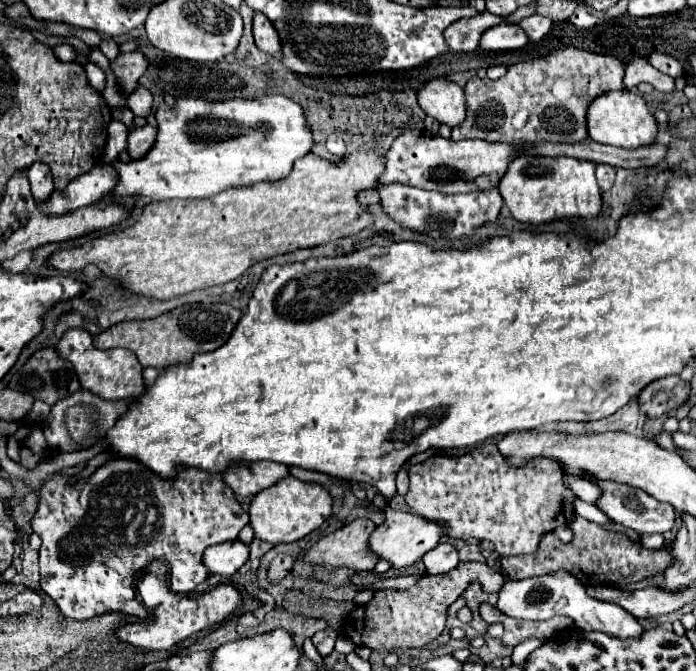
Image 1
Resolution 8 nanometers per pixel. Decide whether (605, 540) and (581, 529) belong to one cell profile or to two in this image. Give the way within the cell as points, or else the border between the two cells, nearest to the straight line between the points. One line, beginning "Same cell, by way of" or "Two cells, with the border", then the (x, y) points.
Same cell, by way of (594, 532)

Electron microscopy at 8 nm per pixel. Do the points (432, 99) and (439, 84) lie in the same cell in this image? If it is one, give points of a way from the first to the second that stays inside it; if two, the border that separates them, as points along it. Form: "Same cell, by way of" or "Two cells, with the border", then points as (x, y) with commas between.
Same cell, by way of (439, 98)

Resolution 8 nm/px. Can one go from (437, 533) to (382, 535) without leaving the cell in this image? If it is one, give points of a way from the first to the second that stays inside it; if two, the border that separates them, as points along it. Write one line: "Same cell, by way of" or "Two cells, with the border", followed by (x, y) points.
Same cell, by way of (410, 525)

